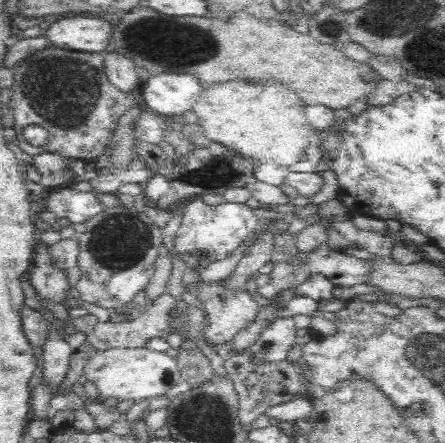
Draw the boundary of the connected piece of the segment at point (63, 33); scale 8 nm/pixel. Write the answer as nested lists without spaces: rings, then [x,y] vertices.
[[[63,17],[54,19],[43,35],[53,47],[83,53],[104,53],[110,27],[97,17]]]

